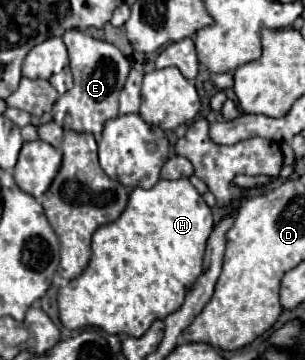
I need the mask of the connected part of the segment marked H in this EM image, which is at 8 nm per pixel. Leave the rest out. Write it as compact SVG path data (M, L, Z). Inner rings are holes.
M188 178L158 180L158 184L150 190L134 188L120 218L100 226L94 232L88 268L78 278L70 280L68 286L58 290L62 324L68 330L102 328L108 334L126 334L138 338L156 318L166 318L182 306L188 288L202 274L202 258L212 226L212 210Z

